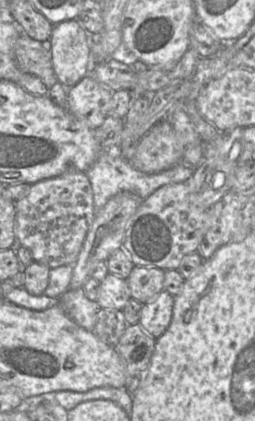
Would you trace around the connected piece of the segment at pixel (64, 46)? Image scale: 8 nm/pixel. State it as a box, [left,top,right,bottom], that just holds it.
[51,19,90,87]

